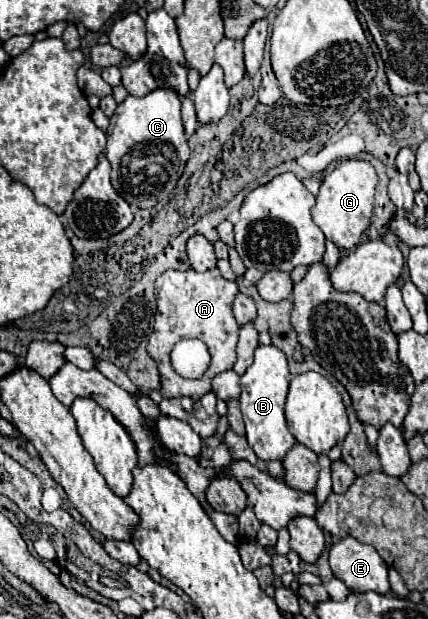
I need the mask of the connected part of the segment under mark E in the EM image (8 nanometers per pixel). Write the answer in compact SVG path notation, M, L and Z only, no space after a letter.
M345 535L329 549L329 565L337 579L353 591L389 593L387 563L379 557L375 547L359 543L355 537Z

